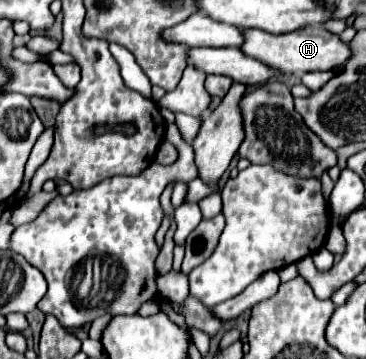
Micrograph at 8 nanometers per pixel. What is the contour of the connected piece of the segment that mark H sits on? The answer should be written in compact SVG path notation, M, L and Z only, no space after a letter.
M308 25L302 29L296 29L292 33L266 33L262 29L242 29L244 43L240 45L240 51L268 67L272 67L278 73L308 73L308 71L330 71L336 65L342 65L348 61L348 45L338 39L338 35L328 33L320 25Z

